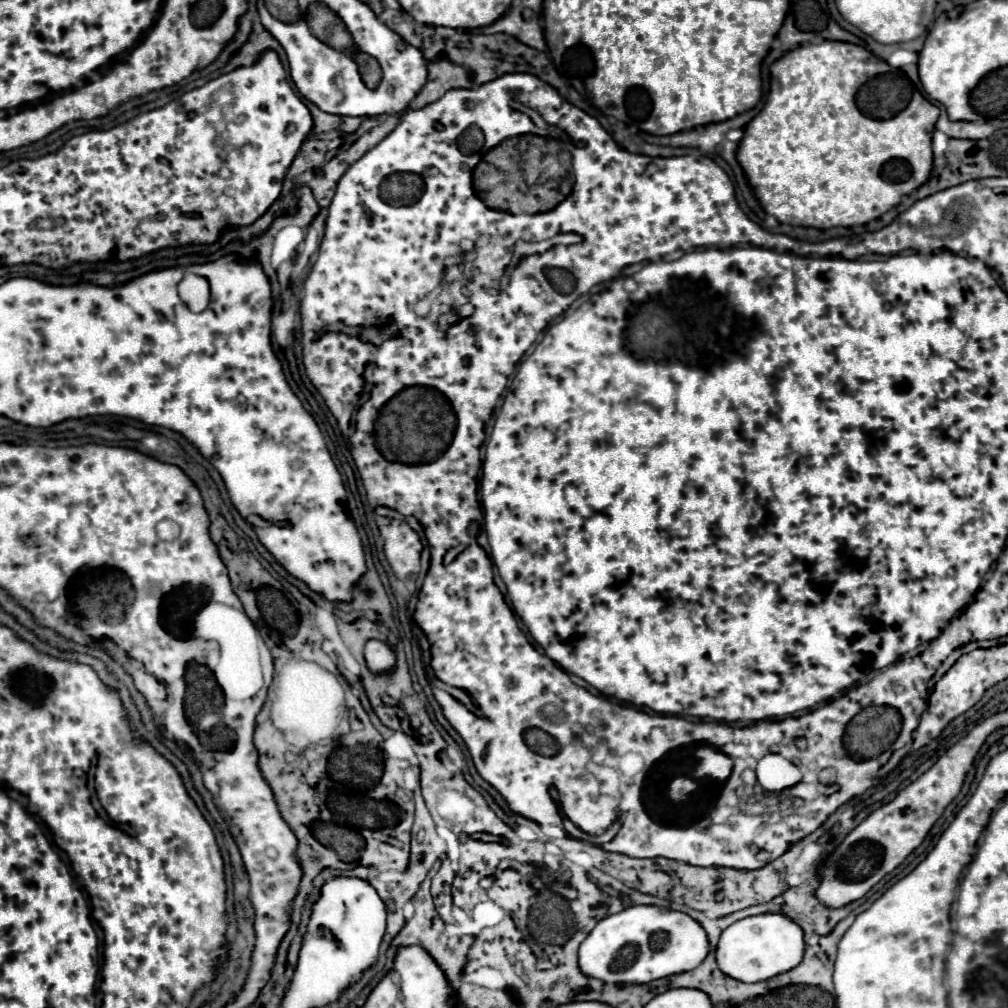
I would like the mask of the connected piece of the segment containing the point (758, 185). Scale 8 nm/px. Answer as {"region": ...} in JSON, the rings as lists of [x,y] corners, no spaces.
{"region":[[[824,40],[822,44],[806,44],[806,46],[798,46],[790,52],[786,52],[780,60],[776,60],[772,64],[770,72],[772,72],[772,84],[770,84],[770,94],[768,94],[766,106],[744,128],[744,138],[738,144],[736,156],[748,176],[748,182],[750,182],[756,198],[762,204],[762,208],[768,214],[772,214],[774,218],[778,218],[778,222],[792,224],[792,226],[804,226],[804,228],[862,226],[862,224],[868,224],[870,220],[880,218],[884,212],[892,210],[902,200],[902,196],[920,188],[928,180],[930,170],[932,170],[932,132],[934,132],[934,124],[938,120],[940,110],[938,110],[938,106],[928,102],[918,90],[914,90],[912,84],[908,82],[908,78],[900,70],[890,68],[884,60],[876,58],[872,52],[868,52],[866,48],[862,48],[858,44]]]}

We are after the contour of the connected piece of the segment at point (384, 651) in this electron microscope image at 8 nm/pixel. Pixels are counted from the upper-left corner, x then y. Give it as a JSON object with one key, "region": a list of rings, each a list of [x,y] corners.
{"region":[[[371,639],[366,642],[366,664],[374,674],[382,674],[392,670],[394,666],[394,654],[384,646],[384,642]]]}

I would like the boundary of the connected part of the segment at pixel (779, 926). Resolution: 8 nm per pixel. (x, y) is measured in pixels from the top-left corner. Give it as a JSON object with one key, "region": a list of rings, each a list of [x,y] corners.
{"region":[[[760,914],[742,918],[730,924],[718,940],[716,962],[718,968],[740,982],[760,982],[776,974],[788,972],[800,964],[804,956],[804,932],[796,922],[782,914]]]}

